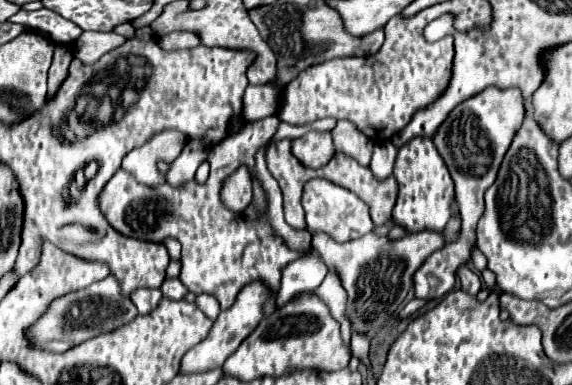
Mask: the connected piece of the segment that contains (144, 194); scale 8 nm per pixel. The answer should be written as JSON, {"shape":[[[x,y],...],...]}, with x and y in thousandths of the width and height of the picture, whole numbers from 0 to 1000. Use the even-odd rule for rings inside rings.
{"shape":[[[470,301],[470,306],[460,306],[453,317],[435,317],[428,322],[418,348],[407,348],[407,353],[397,353],[393,369],[386,369],[383,379],[376,379],[364,403],[364,421],[367,426],[365,460],[358,478],[344,478],[341,468],[320,478],[316,488],[306,488],[299,478],[278,478],[274,488],[264,488],[264,483],[253,483],[253,478],[243,478],[226,447],[219,442],[208,442],[184,483],[173,525],[177,525],[177,540],[184,551],[184,566],[191,571],[191,582],[208,597],[212,608],[219,613],[229,613],[229,618],[247,618],[247,623],[260,623],[260,629],[285,629],[288,618],[309,618],[316,629],[316,732],[330,748],[330,758],[337,764],[372,764],[383,790],[386,790],[386,805],[397,805],[407,795],[418,753],[446,727],[456,727],[474,769],[467,774],[467,784],[460,790],[460,816],[470,821],[481,810],[481,779],[484,779],[484,758],[488,758],[488,743],[491,743],[491,701],[509,686],[512,675],[526,670],[530,660],[540,660],[544,644],[530,649],[530,655],[516,655],[516,649],[505,649],[498,639],[498,629],[481,613],[481,603],[474,597],[474,582],[463,561],[467,551],[467,525],[463,525],[463,499],[453,478],[453,468],[446,462],[446,400],[453,384],[460,384],[467,369],[474,369],[474,358],[481,353],[484,343],[484,327],[488,327],[488,306],[484,301]],[[418,431],[432,431],[435,436],[435,452],[439,452],[439,468],[442,468],[442,519],[439,530],[453,545],[453,561],[449,566],[432,566],[428,556],[421,551],[407,551],[400,545],[390,519],[386,519],[386,488],[390,488],[390,473],[397,457],[404,457]]]}

